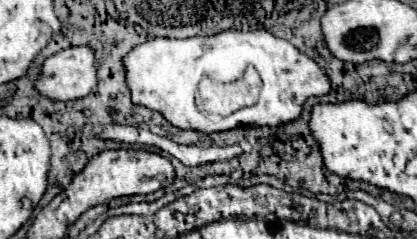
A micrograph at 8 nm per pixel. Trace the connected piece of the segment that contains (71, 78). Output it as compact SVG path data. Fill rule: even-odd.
M72 46L50 56L36 80L38 90L52 100L84 98L98 84L96 50L92 46Z

